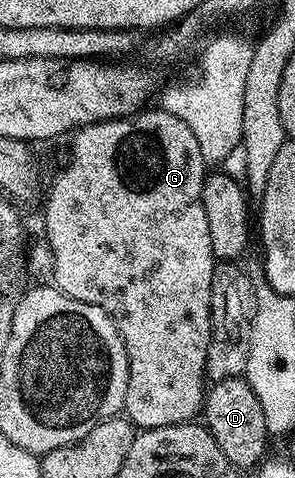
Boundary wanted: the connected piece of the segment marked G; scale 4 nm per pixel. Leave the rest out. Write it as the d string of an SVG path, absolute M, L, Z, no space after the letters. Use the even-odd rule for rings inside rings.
M142 110L119 120L104 120L89 124L72 133L69 144L69 161L65 169L53 180L53 190L49 194L49 206L45 210L45 235L43 240L49 245L53 255L52 283L63 294L76 300L99 306L113 319L121 332L125 353L129 359L129 385L125 395L124 415L130 424L138 429L163 428L176 424L188 424L193 416L202 411L207 391L205 367L209 358L209 344L213 341L213 311L211 310L211 282L215 257L211 250L211 230L207 230L207 210L203 210L201 191L207 179L207 163L199 150L198 139L186 122L164 110L149 112Z

